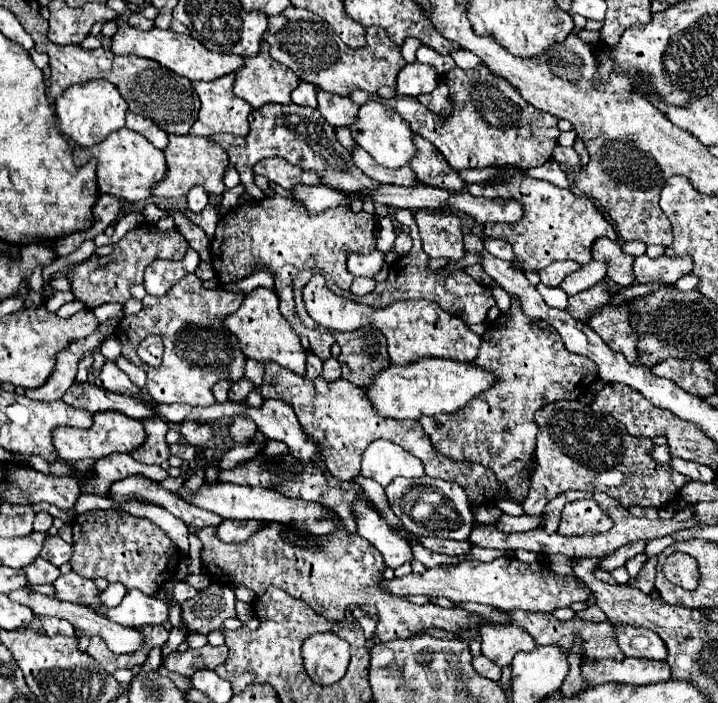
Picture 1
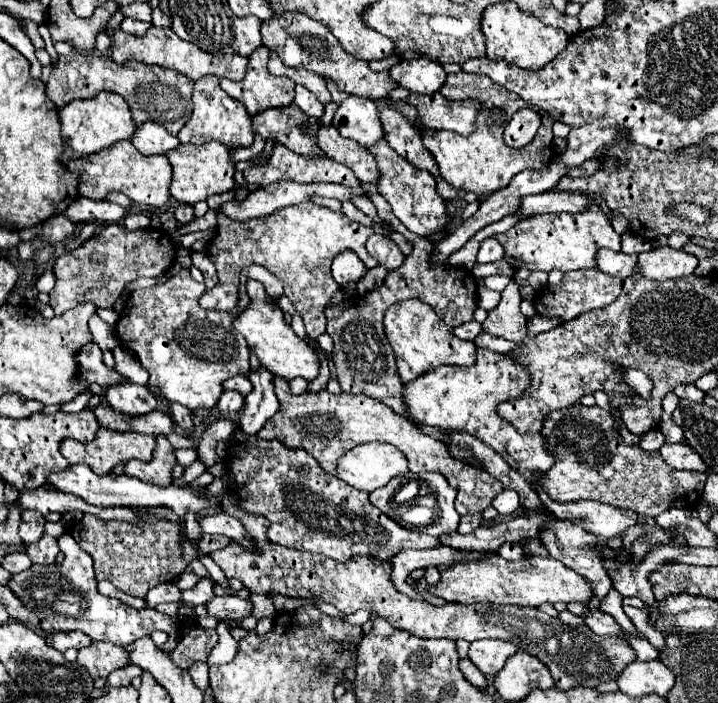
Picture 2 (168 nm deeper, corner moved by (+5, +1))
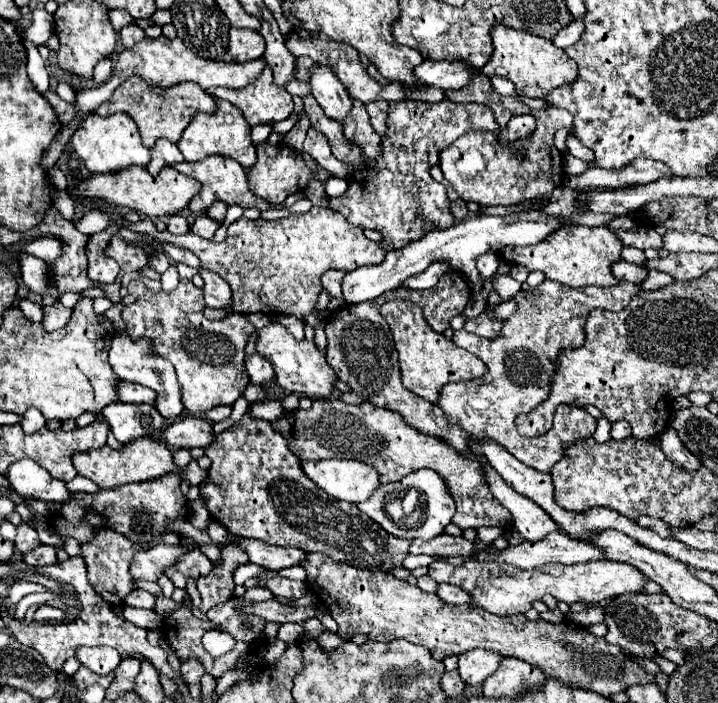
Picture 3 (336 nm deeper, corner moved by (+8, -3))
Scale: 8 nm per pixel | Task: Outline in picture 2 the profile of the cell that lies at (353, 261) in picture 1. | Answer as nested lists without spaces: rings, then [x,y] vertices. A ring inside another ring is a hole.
[[[341,252],[331,266],[331,276],[337,284],[347,284],[359,280],[367,268],[363,268],[363,262],[353,252]]]

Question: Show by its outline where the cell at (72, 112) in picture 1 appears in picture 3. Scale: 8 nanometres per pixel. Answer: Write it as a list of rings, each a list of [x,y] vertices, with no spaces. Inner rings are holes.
[[[116,112],[106,118],[100,118],[98,114],[84,118],[76,128],[76,132],[70,136],[68,144],[82,158],[84,166],[90,172],[112,172],[132,164],[146,166],[150,162],[150,150],[140,142],[136,122],[122,112]]]

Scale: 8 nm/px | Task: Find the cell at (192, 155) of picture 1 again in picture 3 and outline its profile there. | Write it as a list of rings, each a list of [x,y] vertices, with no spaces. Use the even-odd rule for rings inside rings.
[[[208,156],[204,160],[198,160],[196,164],[188,164],[188,162],[174,164],[174,168],[202,184],[200,192],[196,196],[192,196],[192,200],[188,204],[188,208],[194,212],[194,216],[200,216],[206,208],[210,208],[210,204],[214,200],[224,200],[226,204],[238,204],[242,208],[258,208],[258,210],[270,208],[270,204],[266,200],[260,200],[250,192],[246,172],[244,172],[244,168],[240,168],[240,164],[236,164],[236,160],[224,160],[224,156]]]

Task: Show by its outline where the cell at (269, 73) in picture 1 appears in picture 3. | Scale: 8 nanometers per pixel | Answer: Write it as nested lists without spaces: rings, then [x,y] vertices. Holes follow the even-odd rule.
[[[268,66],[248,88],[216,88],[214,96],[236,104],[250,126],[274,124],[286,120],[292,114],[292,96],[282,86],[274,84]]]

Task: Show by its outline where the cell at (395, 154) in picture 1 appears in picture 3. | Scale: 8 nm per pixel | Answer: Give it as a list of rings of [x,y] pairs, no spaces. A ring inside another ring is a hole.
[[[314,66],[310,88],[328,118],[336,122],[344,122],[348,118],[348,112],[352,110],[352,98],[344,84],[340,84],[340,80],[330,72],[330,68]]]

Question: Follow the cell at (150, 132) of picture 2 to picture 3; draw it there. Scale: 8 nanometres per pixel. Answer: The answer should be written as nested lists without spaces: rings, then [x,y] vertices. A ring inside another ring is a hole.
[[[164,138],[156,140],[156,144],[152,146],[150,154],[152,154],[152,160],[150,160],[150,164],[148,164],[146,170],[148,170],[152,176],[156,176],[156,174],[160,172],[160,168],[172,166],[174,162],[182,162],[182,160],[184,160],[184,156],[180,154],[178,146],[172,144],[172,142],[168,142],[168,140],[164,140]]]

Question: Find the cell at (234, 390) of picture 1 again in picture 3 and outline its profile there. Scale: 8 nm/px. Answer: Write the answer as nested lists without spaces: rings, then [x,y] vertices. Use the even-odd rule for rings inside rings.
[[[216,406],[216,408],[208,410],[206,416],[208,416],[212,422],[222,422],[222,420],[226,420],[226,418],[230,416],[230,412],[232,412],[232,406]]]

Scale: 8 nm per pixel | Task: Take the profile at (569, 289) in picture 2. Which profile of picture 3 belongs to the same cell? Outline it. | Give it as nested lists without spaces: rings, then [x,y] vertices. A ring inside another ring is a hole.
[[[544,280],[540,286],[522,290],[514,296],[518,302],[516,314],[512,314],[498,338],[486,340],[472,336],[472,354],[486,364],[486,374],[472,382],[452,382],[440,390],[436,406],[442,408],[448,422],[460,426],[470,436],[484,436],[504,446],[526,466],[538,472],[550,472],[562,458],[568,444],[578,438],[588,438],[596,430],[596,420],[584,410],[574,406],[558,406],[554,416],[554,428],[538,438],[524,438],[518,434],[514,418],[536,408],[548,398],[550,378],[554,374],[554,360],[562,348],[576,348],[584,344],[584,324],[592,310],[620,312],[628,306],[638,286],[630,282],[618,282],[612,288],[568,288],[554,280]]]

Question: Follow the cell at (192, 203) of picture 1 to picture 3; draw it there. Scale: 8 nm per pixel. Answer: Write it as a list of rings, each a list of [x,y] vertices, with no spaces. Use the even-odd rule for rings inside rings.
[[[170,216],[168,218],[168,230],[172,234],[184,234],[184,232],[190,230],[190,224],[186,222],[184,216]]]

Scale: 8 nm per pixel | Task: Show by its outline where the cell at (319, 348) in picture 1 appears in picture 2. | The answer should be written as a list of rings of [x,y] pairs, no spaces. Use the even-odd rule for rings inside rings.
[[[313,202],[287,206],[273,212],[271,216],[245,222],[233,222],[227,220],[227,216],[219,214],[217,230],[207,250],[209,260],[217,268],[219,284],[213,290],[205,290],[205,294],[199,298],[199,304],[205,310],[233,310],[239,302],[239,272],[249,264],[261,264],[283,282],[285,296],[293,304],[295,312],[301,316],[307,336],[317,340],[325,332],[323,310],[333,294],[339,290],[339,286],[331,278],[333,258],[343,250],[353,250],[367,268],[375,268],[377,260],[371,258],[365,250],[365,242],[371,234],[373,228],[349,220],[343,212],[333,212]]]

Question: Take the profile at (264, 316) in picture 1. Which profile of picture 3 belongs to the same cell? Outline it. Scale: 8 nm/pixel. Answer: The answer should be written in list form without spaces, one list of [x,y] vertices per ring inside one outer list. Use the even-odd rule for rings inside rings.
[[[274,322],[268,324],[262,330],[256,330],[258,340],[256,340],[256,352],[260,356],[264,356],[276,370],[278,376],[278,384],[288,390],[288,392],[296,392],[296,394],[306,394],[308,398],[328,398],[332,394],[332,384],[336,380],[336,374],[332,370],[332,366],[326,364],[324,356],[316,350],[314,342],[302,340],[298,342],[282,324]]]

